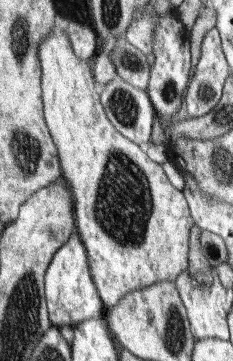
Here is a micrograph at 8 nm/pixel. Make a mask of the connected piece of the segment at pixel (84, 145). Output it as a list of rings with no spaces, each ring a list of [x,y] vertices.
[[[58,18],[58,22],[53,28],[41,39],[39,45],[38,57],[40,60],[42,75],[42,103],[44,104],[44,117],[46,120],[46,128],[49,130],[53,142],[58,148],[58,157],[62,168],[62,177],[68,184],[70,191],[73,193],[74,198],[74,215],[76,220],[76,228],[89,260],[89,268],[93,282],[95,283],[97,292],[105,307],[115,306],[119,304],[121,298],[134,290],[141,290],[147,288],[157,282],[168,280],[175,282],[176,278],[182,272],[188,269],[188,254],[190,249],[190,234],[194,227],[193,217],[190,215],[190,208],[184,192],[177,190],[172,182],[168,179],[163,166],[159,163],[153,162],[145,151],[144,146],[140,146],[132,142],[132,140],[125,139],[114,127],[113,123],[106,115],[105,109],[102,106],[100,99],[100,90],[96,85],[92,73],[92,61],[84,61],[78,59],[78,56],[73,52],[72,44],[70,43],[65,24]]]

